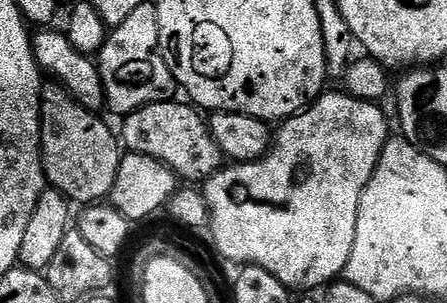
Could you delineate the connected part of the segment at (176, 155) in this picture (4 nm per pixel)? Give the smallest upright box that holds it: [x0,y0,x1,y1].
[122,102,225,181]

